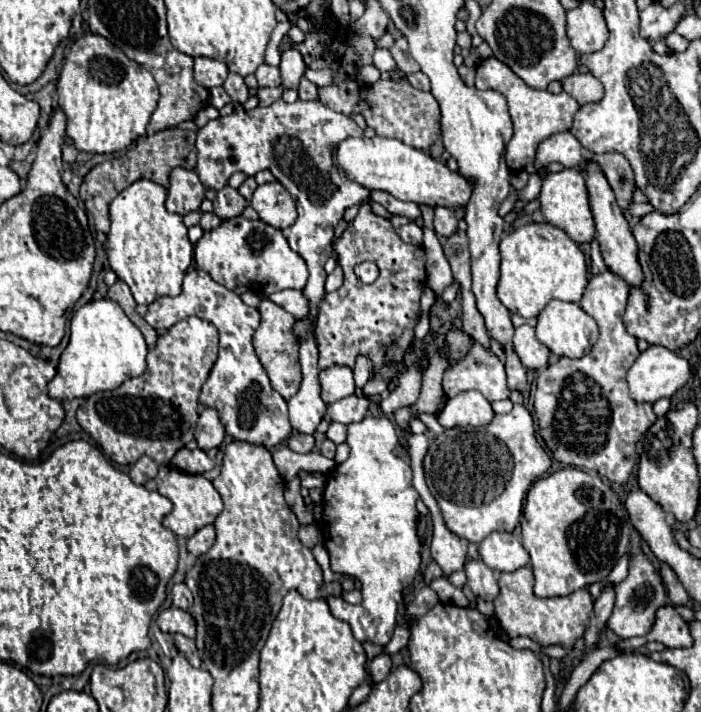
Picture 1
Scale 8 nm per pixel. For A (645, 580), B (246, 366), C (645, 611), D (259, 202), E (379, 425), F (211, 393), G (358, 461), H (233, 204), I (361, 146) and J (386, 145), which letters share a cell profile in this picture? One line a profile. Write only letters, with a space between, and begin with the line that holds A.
A C
B F
D
E G
H
I J

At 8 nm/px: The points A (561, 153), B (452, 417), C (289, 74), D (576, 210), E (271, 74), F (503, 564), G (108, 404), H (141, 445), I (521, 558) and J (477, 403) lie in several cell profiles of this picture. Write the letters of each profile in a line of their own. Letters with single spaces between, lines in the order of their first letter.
A
B J
C
D
E
F I
G H

